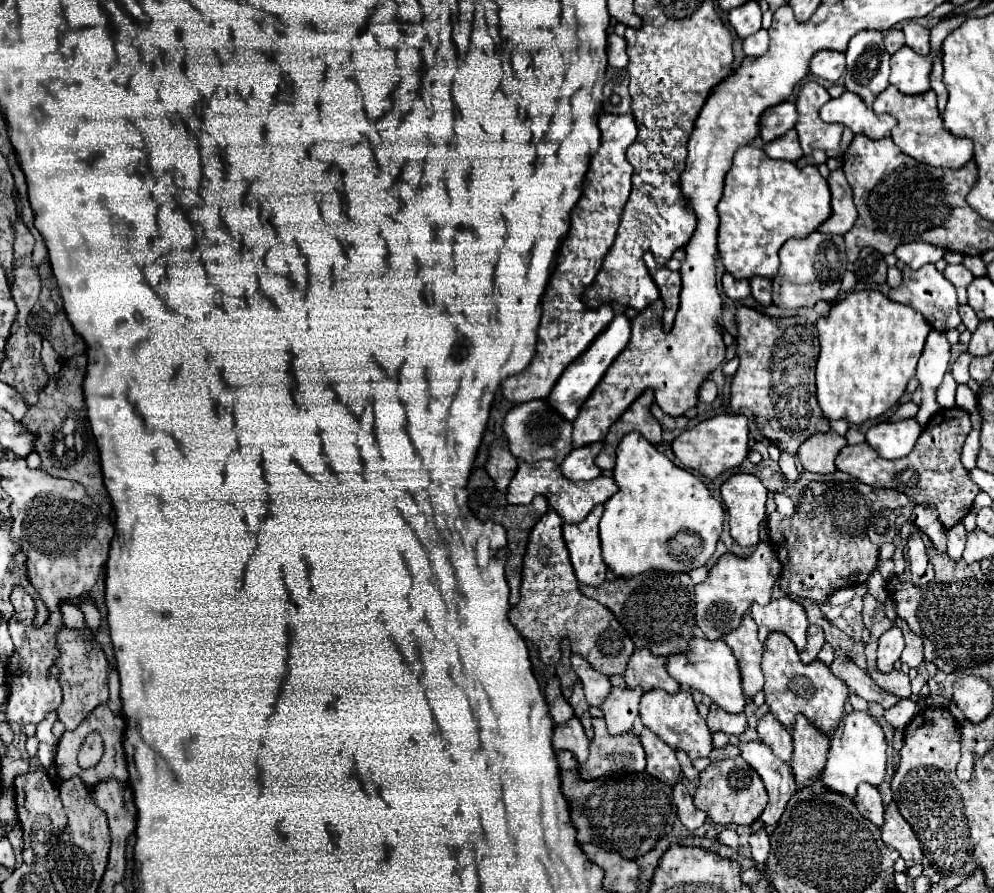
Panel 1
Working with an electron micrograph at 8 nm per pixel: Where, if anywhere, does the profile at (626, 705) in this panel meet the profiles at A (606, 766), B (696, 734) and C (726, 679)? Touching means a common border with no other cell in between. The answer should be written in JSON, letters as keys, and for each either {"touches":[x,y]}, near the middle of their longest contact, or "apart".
{"A":{"touches":[610,732]},"B":{"touches":[639,703]},"C":"apart"}

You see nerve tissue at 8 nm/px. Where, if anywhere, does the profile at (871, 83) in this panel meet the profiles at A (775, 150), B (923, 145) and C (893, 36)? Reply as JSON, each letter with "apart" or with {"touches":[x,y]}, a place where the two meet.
{"A":"apart","B":{"touches":[878,94]},"C":{"touches":[885,46]}}

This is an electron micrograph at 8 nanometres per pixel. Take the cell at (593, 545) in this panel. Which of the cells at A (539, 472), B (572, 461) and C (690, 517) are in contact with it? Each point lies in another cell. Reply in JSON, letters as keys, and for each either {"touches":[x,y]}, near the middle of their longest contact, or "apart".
{"A":{"touches":[585,516]},"B":"apart","C":{"touches":[600,538]}}

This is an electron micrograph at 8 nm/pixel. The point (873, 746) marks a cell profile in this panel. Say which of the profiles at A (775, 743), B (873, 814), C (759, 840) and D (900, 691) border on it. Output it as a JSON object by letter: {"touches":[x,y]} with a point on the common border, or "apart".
{"A":"apart","B":{"touches":[863,782]},"C":"apart","D":"apart"}

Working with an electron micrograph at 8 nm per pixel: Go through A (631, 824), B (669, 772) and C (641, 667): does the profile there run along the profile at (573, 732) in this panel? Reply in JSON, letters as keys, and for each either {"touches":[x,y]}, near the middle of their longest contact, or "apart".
{"A":{"touches":[570,752]},"B":"apart","C":"apart"}

